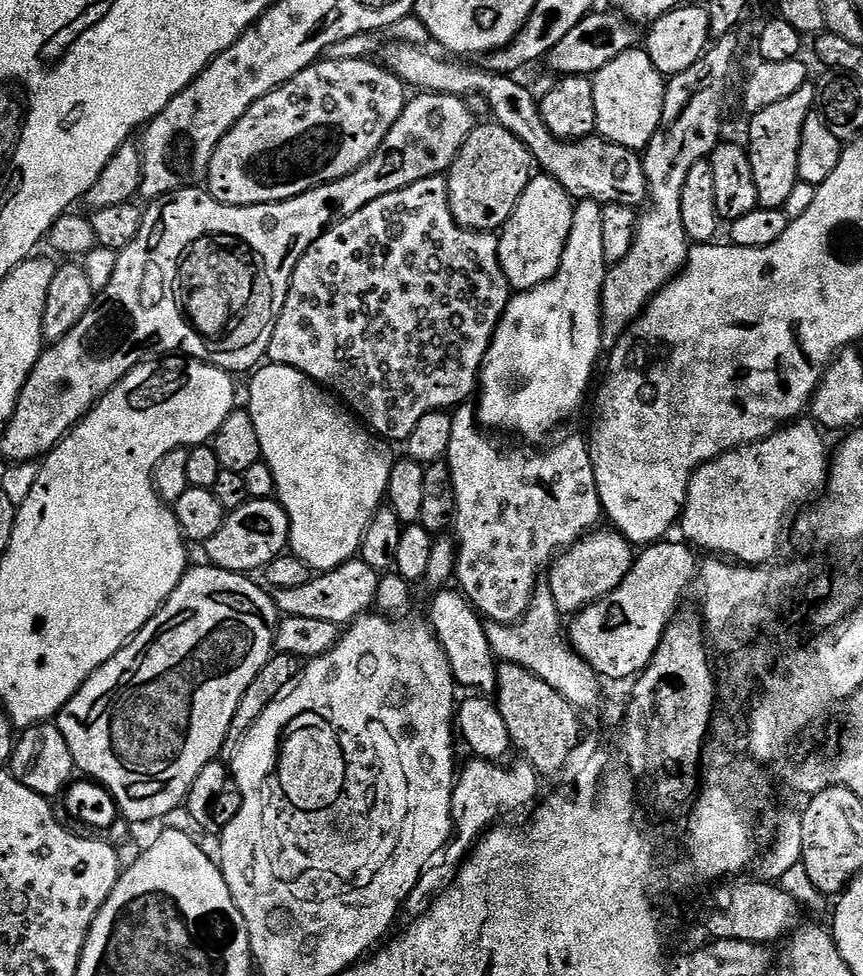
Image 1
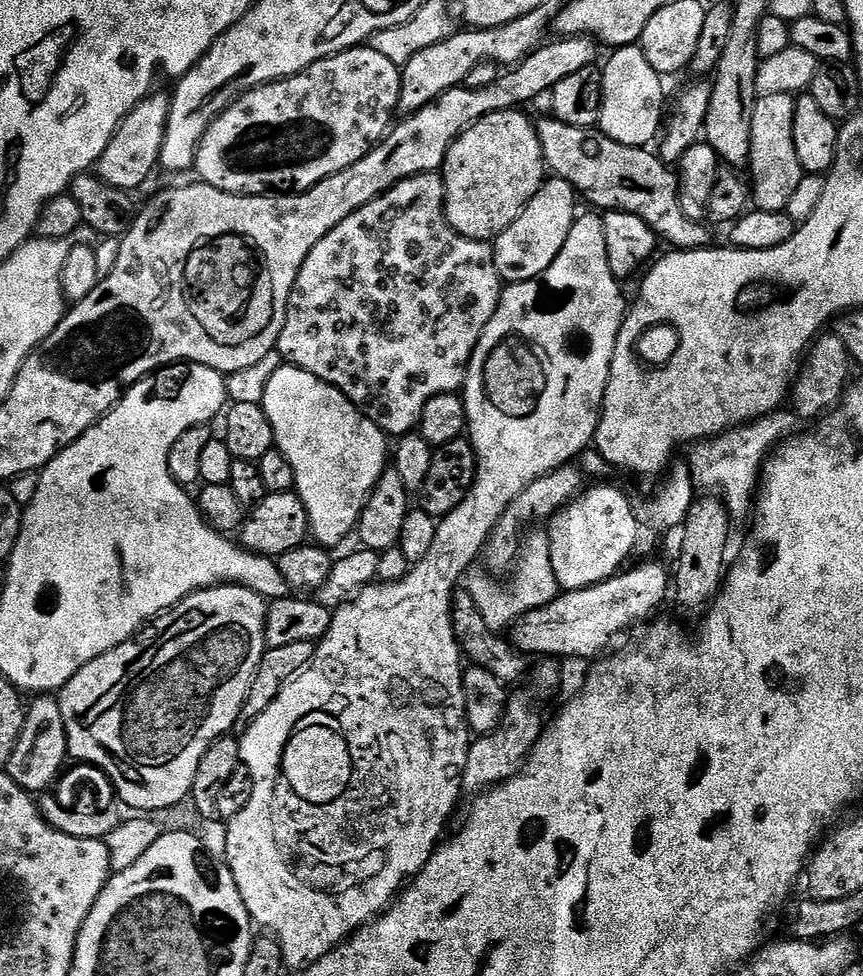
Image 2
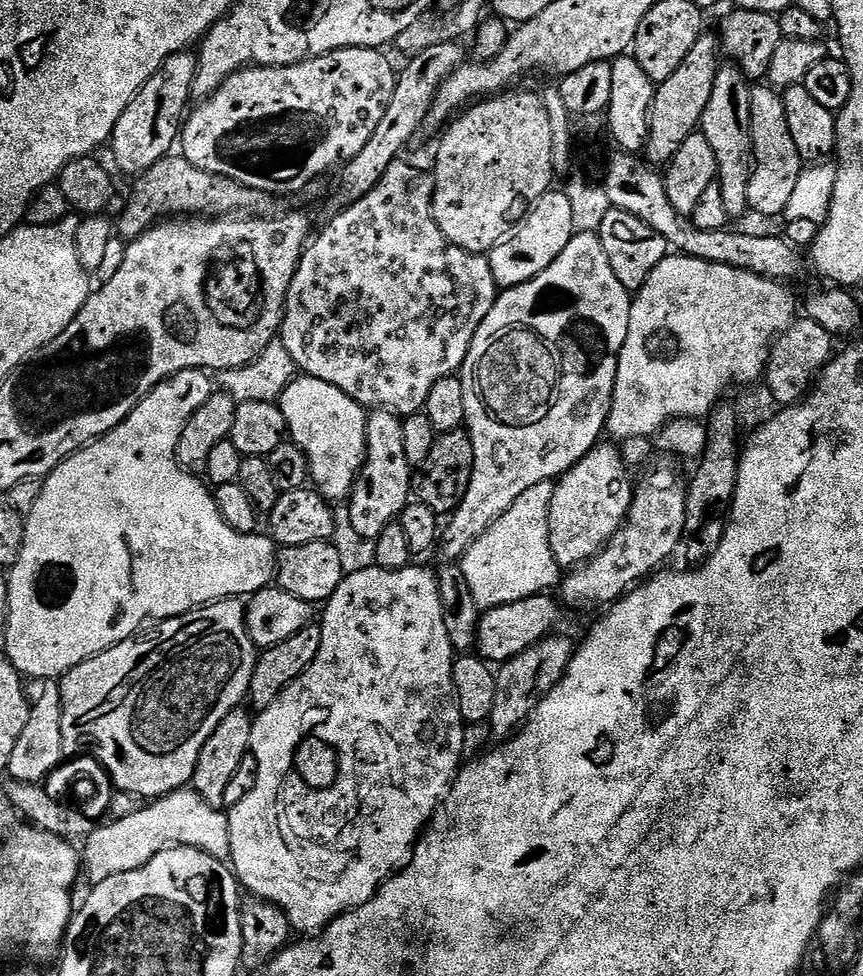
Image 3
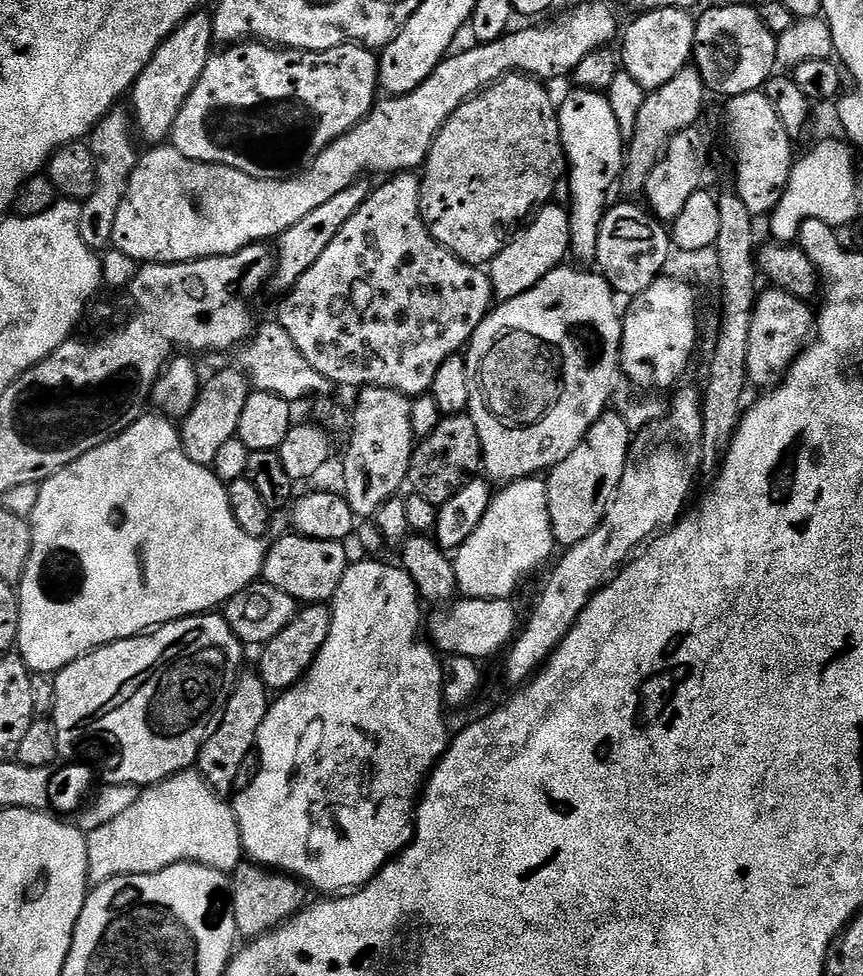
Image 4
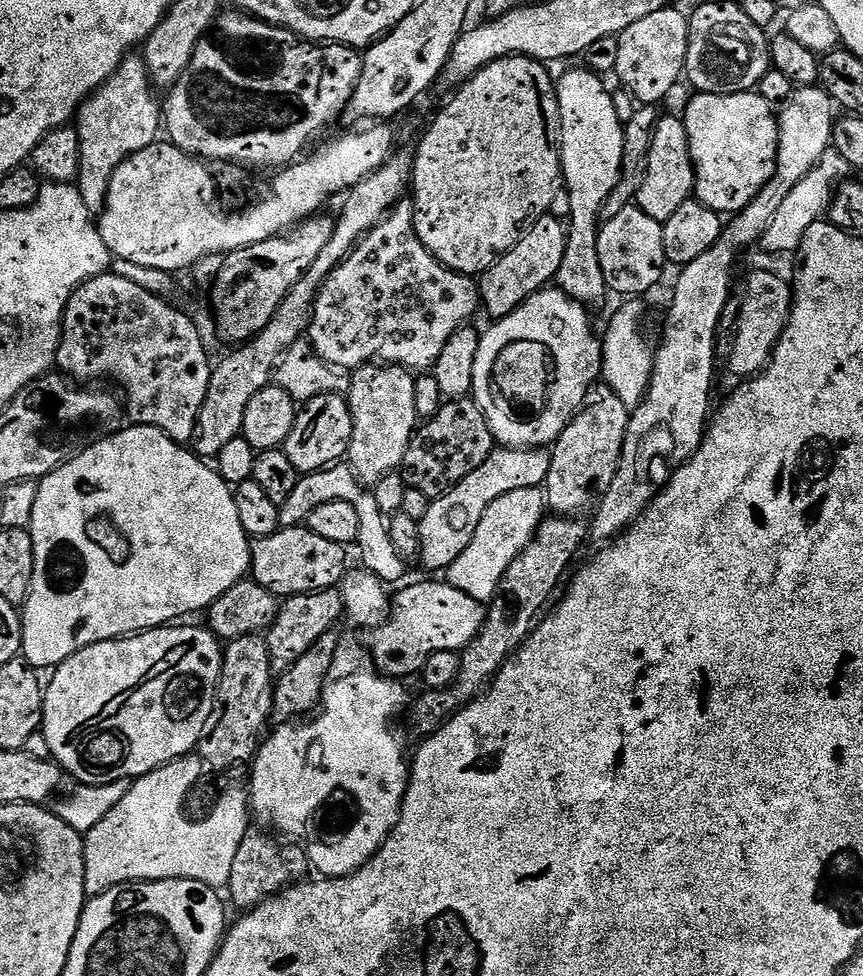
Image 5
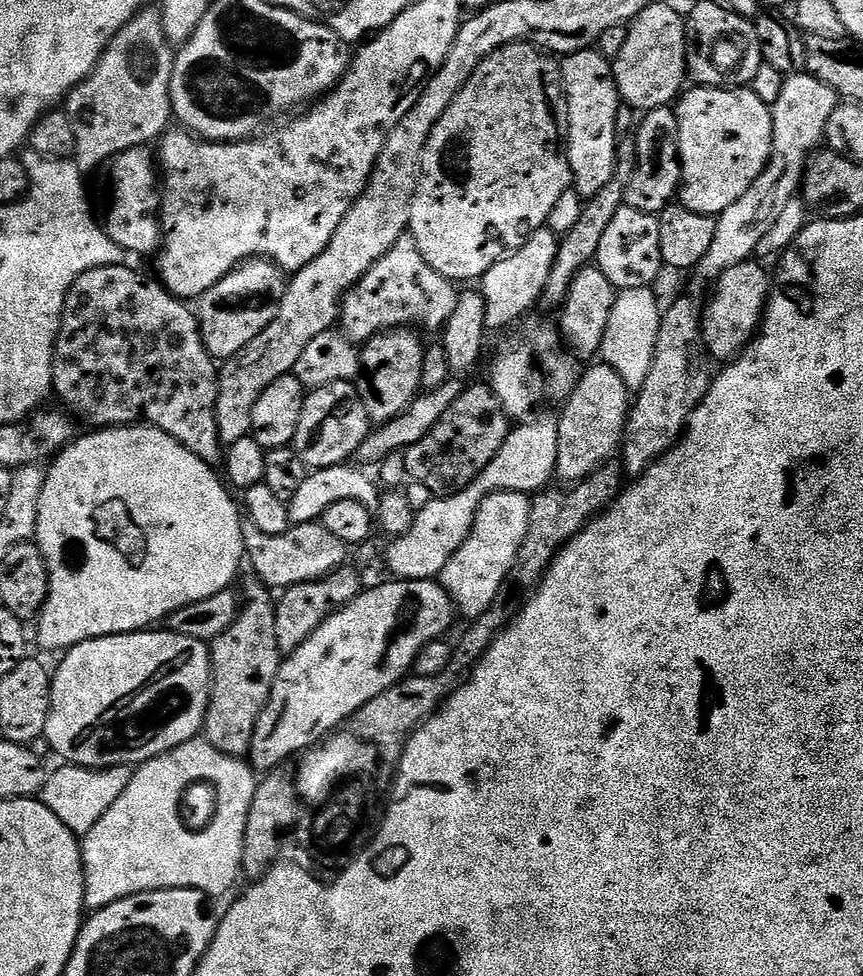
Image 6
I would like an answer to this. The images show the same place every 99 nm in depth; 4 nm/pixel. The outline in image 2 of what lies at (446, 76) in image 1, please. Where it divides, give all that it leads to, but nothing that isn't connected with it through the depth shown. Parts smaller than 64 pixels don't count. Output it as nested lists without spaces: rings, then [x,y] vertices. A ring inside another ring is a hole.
[[[555,118],[547,119],[537,119],[535,126],[545,165],[553,177],[564,180],[583,199],[585,196],[590,203],[597,204],[600,207],[597,209],[638,214],[661,241],[669,240],[672,246],[687,250],[709,243],[705,225],[690,221],[682,214],[677,181],[668,177],[669,165],[655,151],[622,145],[596,128],[579,128]]]

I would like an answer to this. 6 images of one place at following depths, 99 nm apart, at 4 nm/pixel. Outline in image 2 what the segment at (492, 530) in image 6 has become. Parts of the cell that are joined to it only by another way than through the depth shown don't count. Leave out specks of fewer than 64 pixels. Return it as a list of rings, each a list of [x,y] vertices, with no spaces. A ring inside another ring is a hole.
[[[529,531],[523,537],[520,554],[514,565],[514,571],[511,573],[511,576],[513,575],[512,585],[509,588],[503,588],[496,581],[499,579],[488,574],[467,577],[466,591],[474,598],[474,602],[478,602],[478,611],[482,614],[482,618],[486,618],[486,626],[490,629],[511,629],[512,625],[521,620],[527,612],[533,612],[546,606],[562,591],[558,578],[554,578],[554,566],[550,562],[550,542],[547,531],[531,532]]]

